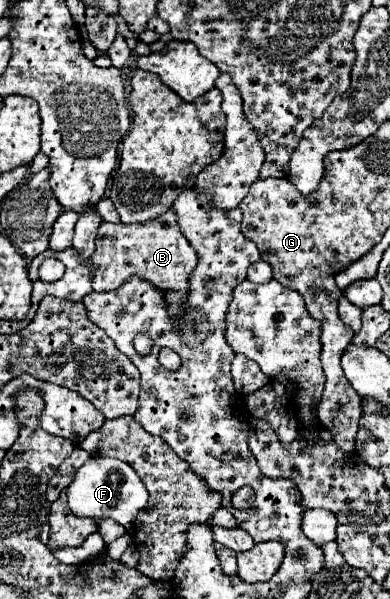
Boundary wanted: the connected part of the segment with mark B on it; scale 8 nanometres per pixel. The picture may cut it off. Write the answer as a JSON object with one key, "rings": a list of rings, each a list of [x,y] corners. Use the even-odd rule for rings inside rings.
{"rings":[[[172,208],[156,220],[148,220],[146,224],[102,222],[96,236],[96,252],[92,256],[92,262],[98,266],[98,272],[94,272],[92,278],[92,288],[96,292],[116,290],[126,278],[138,274],[166,292],[170,316],[176,316],[182,310],[182,302],[186,300],[188,276],[198,262],[196,258],[198,256],[194,248],[178,228],[176,212]]]}

